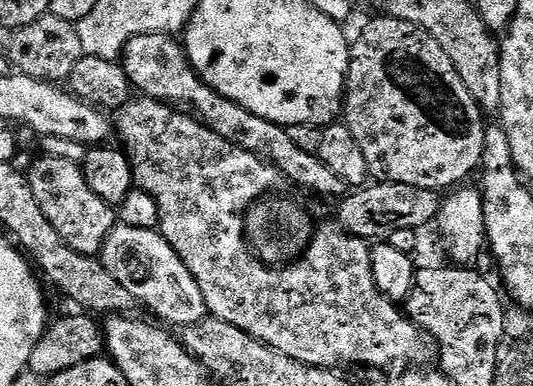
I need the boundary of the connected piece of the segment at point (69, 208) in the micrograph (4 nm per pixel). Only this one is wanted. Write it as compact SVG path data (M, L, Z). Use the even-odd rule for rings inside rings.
M42 156L28 171L28 179L40 208L44 210L56 232L72 250L85 256L97 257L106 245L106 240L116 227L115 205L104 202L82 172L81 163L66 156ZM115 220L115 221L114 221Z

